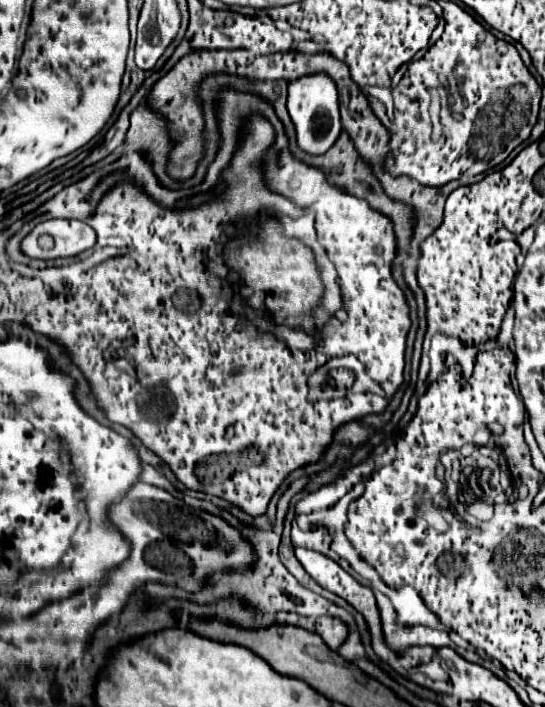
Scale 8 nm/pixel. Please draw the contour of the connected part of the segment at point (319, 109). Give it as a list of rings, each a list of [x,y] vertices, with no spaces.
[[[308,75],[288,83],[288,111],[296,125],[298,145],[306,153],[322,155],[332,147],[342,131],[340,123],[340,105],[338,105],[338,89],[330,75]]]

